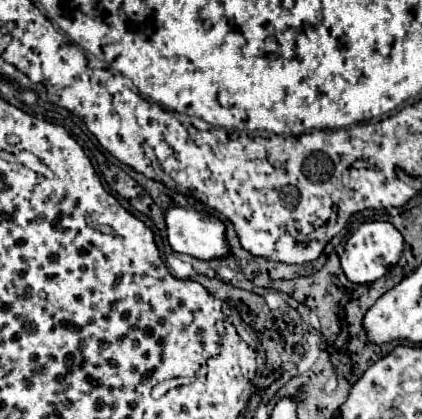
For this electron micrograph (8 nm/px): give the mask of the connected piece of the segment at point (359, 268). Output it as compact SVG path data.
M364 222L346 242L340 258L346 278L354 284L370 284L386 274L390 266L396 266L404 248L402 234L390 222Z

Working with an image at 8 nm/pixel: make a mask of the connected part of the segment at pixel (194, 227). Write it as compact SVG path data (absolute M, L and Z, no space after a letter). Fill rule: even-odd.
M170 206L164 212L168 244L178 254L188 254L194 258L210 260L228 254L224 240L224 224L198 210Z

